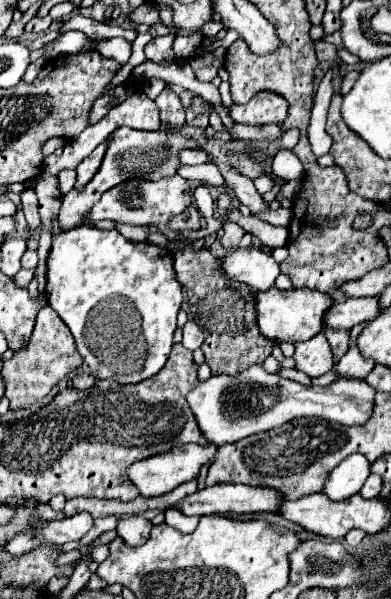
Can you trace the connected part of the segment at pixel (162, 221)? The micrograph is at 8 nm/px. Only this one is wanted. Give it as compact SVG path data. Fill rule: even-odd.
M172 176L172 178L162 178L160 182L146 182L146 180L128 180L126 184L114 186L110 192L104 192L102 198L90 208L86 214L86 220L96 222L96 220L112 220L112 222L126 222L126 224L136 224L136 226L156 226L158 232L162 232L168 240L174 240L178 232L168 230L166 224L172 216L184 212L192 202L190 186L182 176Z

